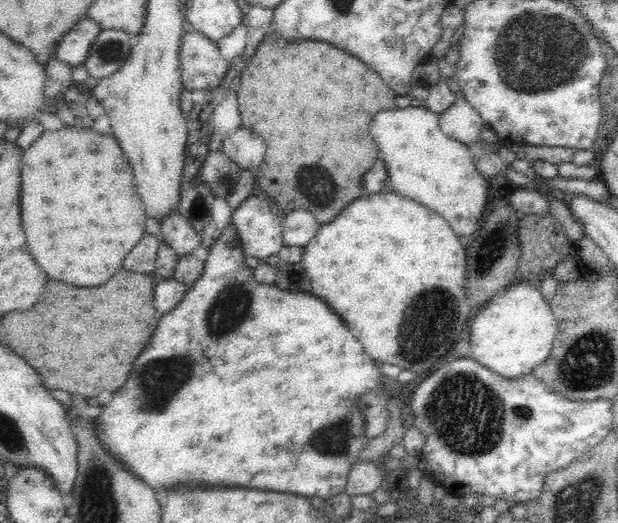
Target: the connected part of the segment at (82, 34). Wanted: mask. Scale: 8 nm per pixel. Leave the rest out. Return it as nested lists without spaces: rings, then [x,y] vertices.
[[[81,18],[62,34],[56,44],[54,56],[72,67],[81,64],[85,60],[87,47],[100,30],[100,26],[94,20]]]

